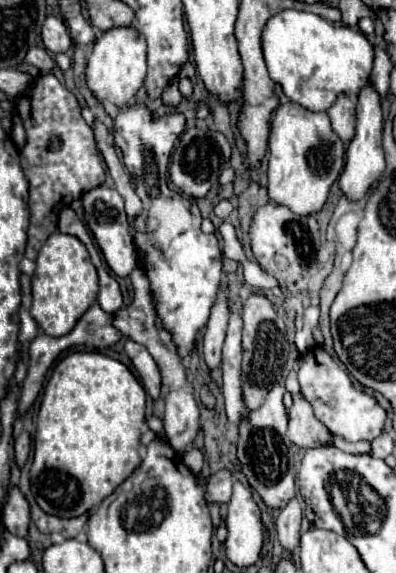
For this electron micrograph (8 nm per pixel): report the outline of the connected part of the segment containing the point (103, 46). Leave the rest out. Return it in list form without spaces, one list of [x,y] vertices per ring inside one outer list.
[[[117,26],[103,32],[91,50],[87,62],[87,86],[99,100],[109,100],[113,106],[123,108],[131,102],[145,80],[147,70],[147,44],[143,34],[131,26]]]

